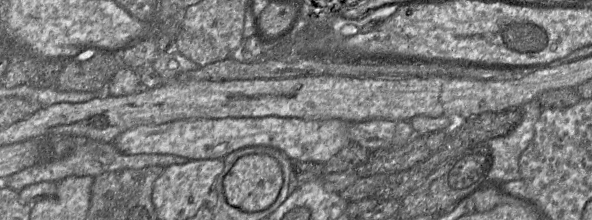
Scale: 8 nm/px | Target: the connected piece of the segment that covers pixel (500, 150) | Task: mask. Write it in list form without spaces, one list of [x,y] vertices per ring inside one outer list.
[[[538,99],[531,100],[521,107],[521,120],[508,134],[472,146],[488,147],[490,151],[486,185],[501,187],[506,182],[520,178],[519,158],[534,138],[535,123],[542,109]]]

